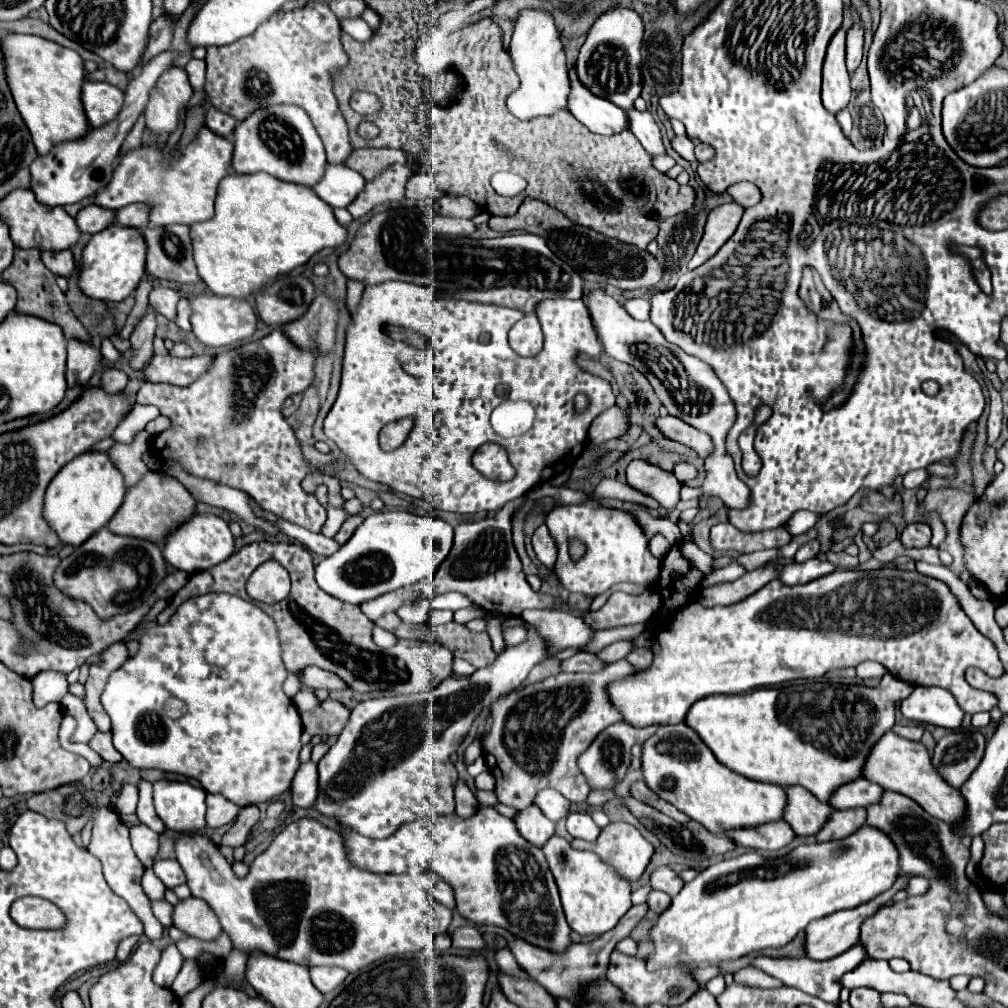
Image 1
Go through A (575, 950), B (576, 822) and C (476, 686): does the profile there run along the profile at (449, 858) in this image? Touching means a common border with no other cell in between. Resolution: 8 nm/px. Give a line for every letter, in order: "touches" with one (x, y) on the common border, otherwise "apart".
A: touches (543, 948)
B: apart
C: touches (396, 829)

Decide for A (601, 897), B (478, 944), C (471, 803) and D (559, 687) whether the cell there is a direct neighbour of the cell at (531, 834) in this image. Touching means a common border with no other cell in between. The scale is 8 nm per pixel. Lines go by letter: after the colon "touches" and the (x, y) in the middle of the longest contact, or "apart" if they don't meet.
A: touches (546, 841)
B: apart
C: apart
D: touches (525, 807)

